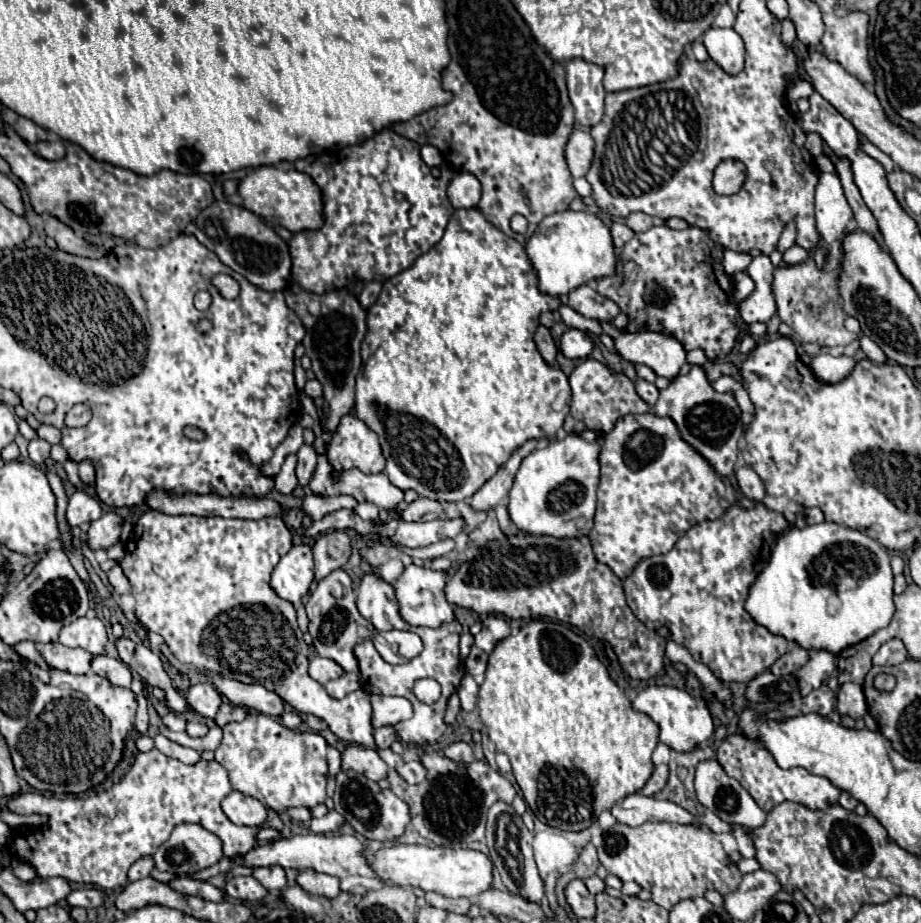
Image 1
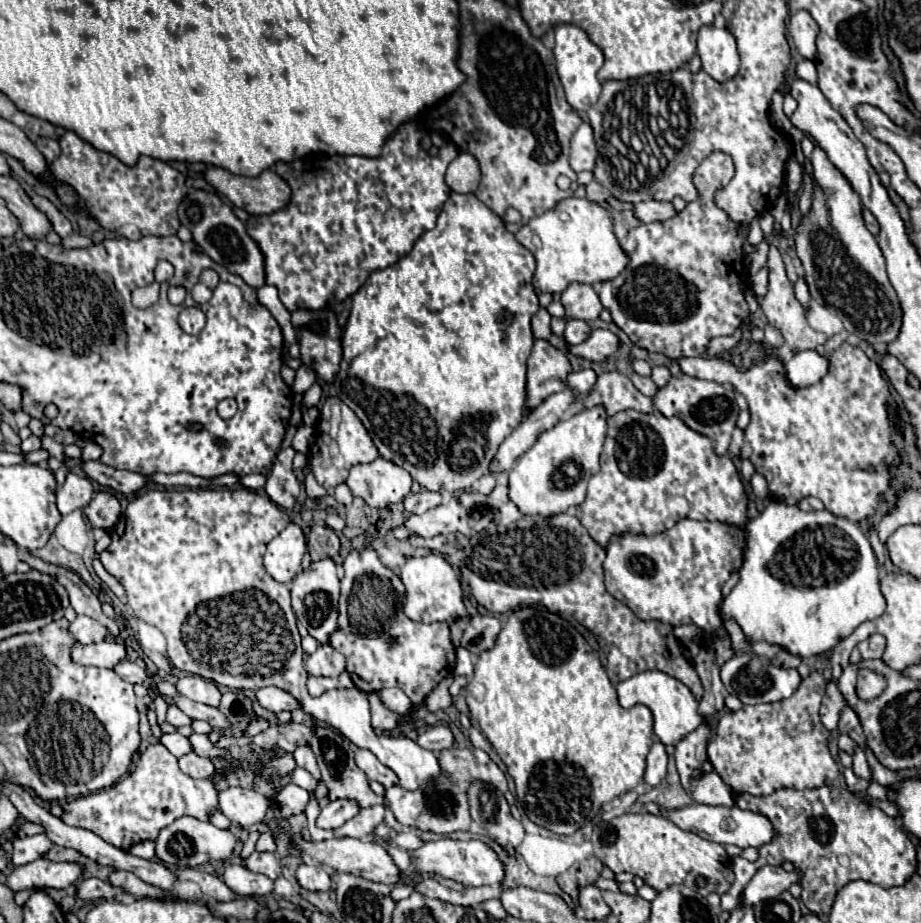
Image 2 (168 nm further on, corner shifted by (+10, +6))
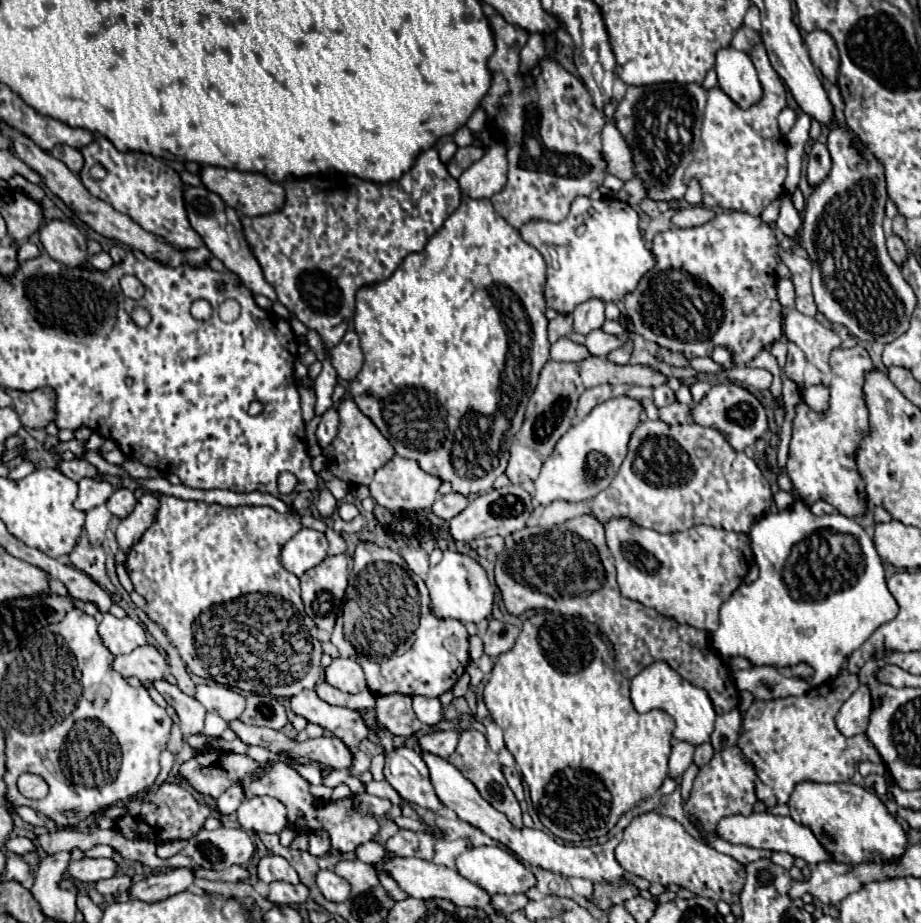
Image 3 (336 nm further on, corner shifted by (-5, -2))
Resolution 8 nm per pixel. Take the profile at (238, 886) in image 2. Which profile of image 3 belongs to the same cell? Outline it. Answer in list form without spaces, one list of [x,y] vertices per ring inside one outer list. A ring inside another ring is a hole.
[[[274,881],[268,887],[270,887],[270,891],[268,891],[266,899],[276,905],[298,905],[308,899],[308,889],[302,883],[290,885],[284,881]]]

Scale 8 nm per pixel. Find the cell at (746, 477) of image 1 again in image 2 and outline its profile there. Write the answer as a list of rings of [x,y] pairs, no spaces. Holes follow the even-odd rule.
[[[755,473],[755,475],[751,477],[751,489],[753,489],[753,493],[755,493],[757,499],[767,499],[767,497],[769,497],[767,481],[765,481],[765,477],[759,475],[759,473]]]

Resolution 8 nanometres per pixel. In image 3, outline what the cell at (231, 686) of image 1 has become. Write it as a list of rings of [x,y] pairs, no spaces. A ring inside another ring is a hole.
[[[308,689],[290,697],[290,709],[294,715],[302,715],[310,723],[316,723],[322,729],[332,731],[336,737],[340,737],[350,747],[354,755],[354,765],[350,773],[360,775],[370,767],[370,759],[358,751],[358,743],[370,737],[370,729],[364,725],[358,711],[328,705],[314,691],[308,691]]]

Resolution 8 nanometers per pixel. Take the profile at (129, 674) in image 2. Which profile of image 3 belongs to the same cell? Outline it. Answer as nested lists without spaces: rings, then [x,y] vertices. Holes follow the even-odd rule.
[[[164,679],[160,681],[152,681],[154,689],[168,701],[168,705],[172,705],[178,713],[178,727],[182,731],[184,737],[188,735],[196,735],[196,733],[202,733],[202,727],[204,727],[204,715],[206,715],[206,709],[190,695],[184,695],[178,685],[172,685]]]

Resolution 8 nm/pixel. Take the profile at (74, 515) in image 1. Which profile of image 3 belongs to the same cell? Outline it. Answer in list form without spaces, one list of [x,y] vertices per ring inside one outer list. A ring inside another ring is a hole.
[[[82,479],[80,483],[80,491],[78,491],[78,499],[74,503],[74,507],[78,511],[90,511],[98,505],[104,505],[108,501],[108,497],[112,495],[112,485],[104,479]]]

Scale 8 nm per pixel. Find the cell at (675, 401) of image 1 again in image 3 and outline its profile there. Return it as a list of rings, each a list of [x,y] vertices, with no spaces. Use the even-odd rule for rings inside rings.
[[[736,383],[712,385],[712,389],[706,393],[706,397],[692,407],[690,415],[692,415],[694,423],[722,431],[734,451],[744,451],[758,437],[762,437],[764,431],[768,429],[766,413],[764,413],[764,407],[760,405],[760,401],[750,391],[746,391],[744,387],[740,387]]]

